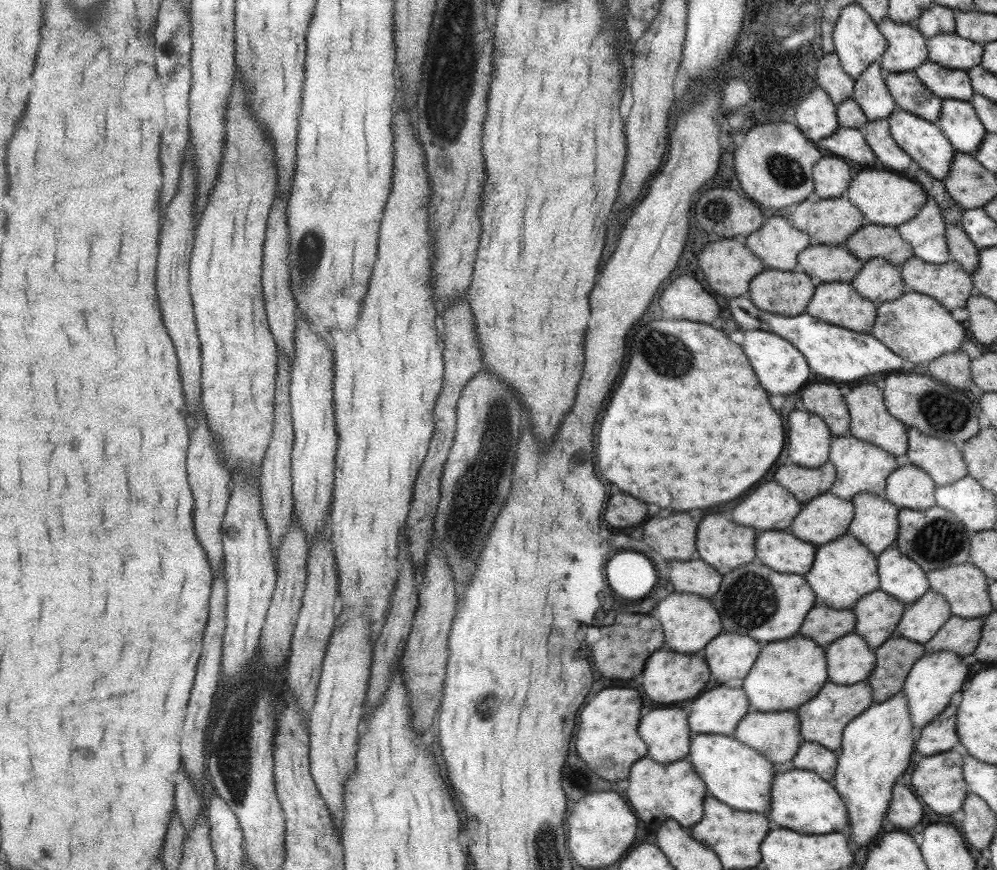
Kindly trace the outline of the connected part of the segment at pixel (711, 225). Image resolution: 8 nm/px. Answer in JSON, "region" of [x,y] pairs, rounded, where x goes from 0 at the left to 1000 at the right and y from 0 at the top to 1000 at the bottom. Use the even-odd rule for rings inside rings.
{"region":[[[731,216],[703,218],[699,232],[695,234],[695,251],[705,267],[721,269],[725,274],[749,269],[761,264],[767,255],[764,240],[752,229],[741,225]],[[709,232],[709,234],[707,234]],[[709,244],[709,260],[707,260]]]}

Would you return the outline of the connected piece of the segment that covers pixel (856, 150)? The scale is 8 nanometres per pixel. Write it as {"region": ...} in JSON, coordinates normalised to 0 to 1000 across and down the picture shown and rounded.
{"region":[[[842,145],[836,154],[817,163],[817,168],[832,179],[852,182],[860,189],[878,186],[878,178],[863,148]]]}

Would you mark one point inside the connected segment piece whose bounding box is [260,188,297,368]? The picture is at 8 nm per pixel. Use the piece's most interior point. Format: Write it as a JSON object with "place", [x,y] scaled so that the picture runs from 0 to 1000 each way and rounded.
{"place":[281,355]}

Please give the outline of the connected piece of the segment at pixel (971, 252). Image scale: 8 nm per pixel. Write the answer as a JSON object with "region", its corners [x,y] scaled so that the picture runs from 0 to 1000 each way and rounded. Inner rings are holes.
{"region":[[[950,259],[948,262],[949,282],[953,298],[960,301],[971,314],[979,310],[982,302],[981,286],[972,275],[963,259]]]}

